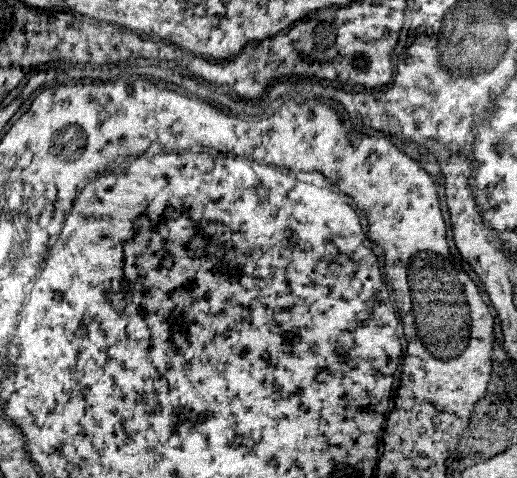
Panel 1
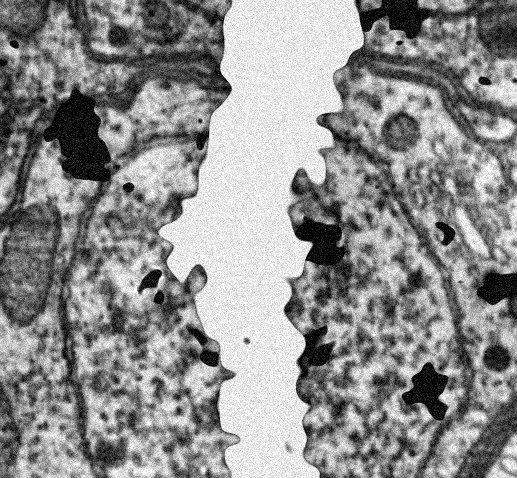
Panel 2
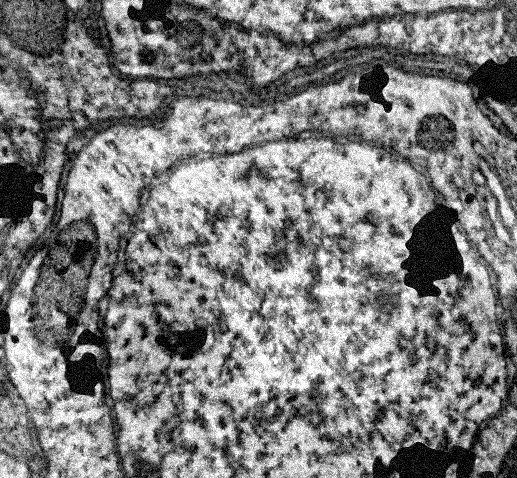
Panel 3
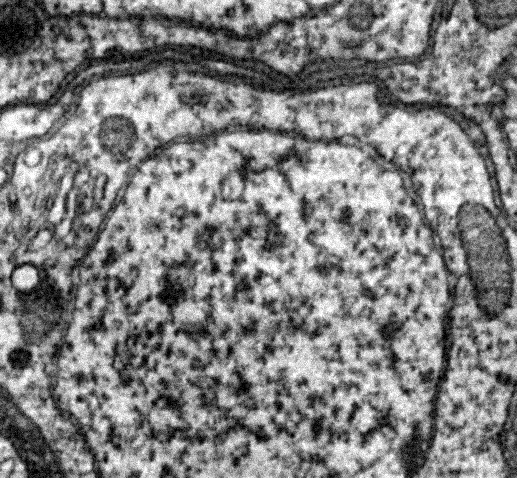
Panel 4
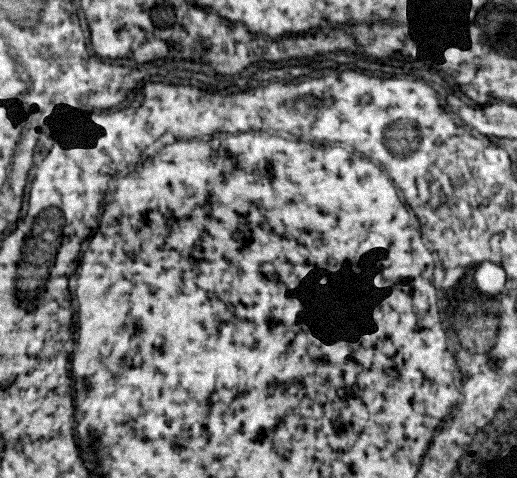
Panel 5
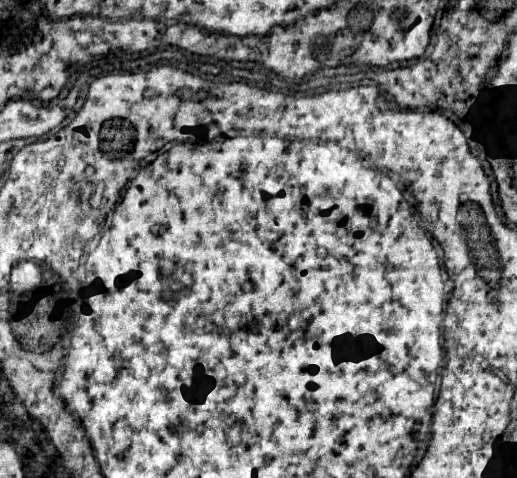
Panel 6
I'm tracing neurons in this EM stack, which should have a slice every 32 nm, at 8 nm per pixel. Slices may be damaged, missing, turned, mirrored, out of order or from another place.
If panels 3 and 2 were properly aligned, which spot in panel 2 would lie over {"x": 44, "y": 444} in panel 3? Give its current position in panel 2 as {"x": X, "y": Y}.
{"x": 15, "y": 418}

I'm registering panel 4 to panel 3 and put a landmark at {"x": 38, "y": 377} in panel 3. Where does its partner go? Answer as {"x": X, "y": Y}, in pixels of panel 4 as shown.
{"x": 507, "y": 349}

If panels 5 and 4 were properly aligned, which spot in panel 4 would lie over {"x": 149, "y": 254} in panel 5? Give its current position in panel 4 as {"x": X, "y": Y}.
{"x": 370, "y": 258}

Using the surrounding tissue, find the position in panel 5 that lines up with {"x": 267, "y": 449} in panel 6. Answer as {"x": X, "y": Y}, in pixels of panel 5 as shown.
{"x": 254, "y": 450}

